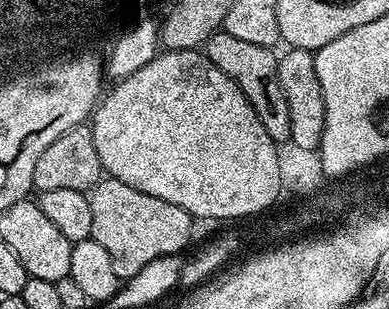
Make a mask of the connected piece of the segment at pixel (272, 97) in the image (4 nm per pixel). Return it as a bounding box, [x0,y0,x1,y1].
[204,31,290,143]

